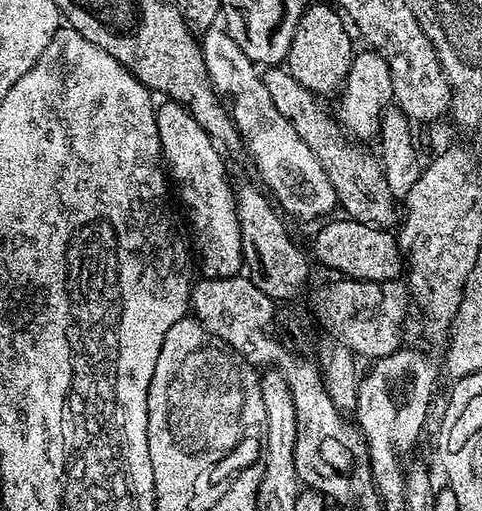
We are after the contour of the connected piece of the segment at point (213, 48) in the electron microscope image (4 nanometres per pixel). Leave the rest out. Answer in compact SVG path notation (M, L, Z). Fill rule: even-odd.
M225 27L208 29L203 33L200 43L210 83L219 95L231 99L230 113L234 125L242 139L245 153L253 157L256 170L260 174L259 181L265 191L273 197L277 207L287 217L295 216L298 220L329 217L333 213L330 211L339 207L336 190L332 190L332 182L328 182L328 174L324 174L324 166L320 166L316 154L308 150L308 142L304 142L304 138L300 138L300 134L292 130L288 118L284 118L280 115L280 110L276 110L257 65L232 41Z

